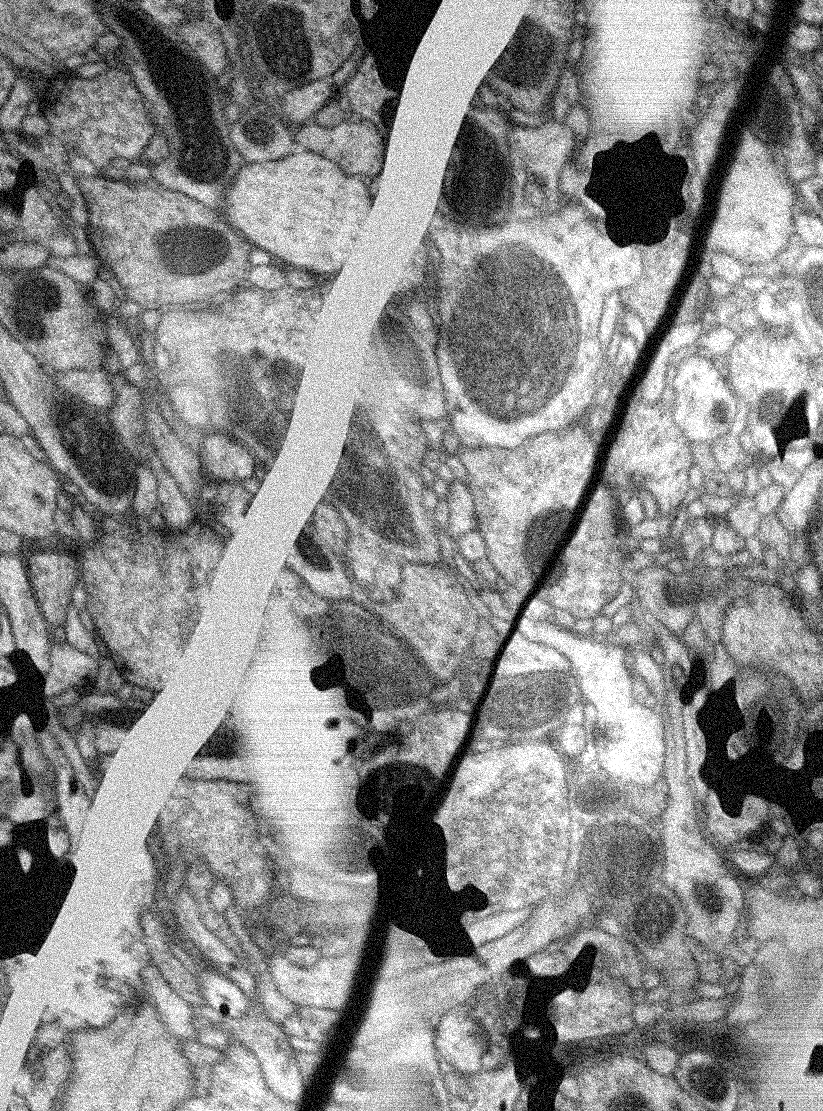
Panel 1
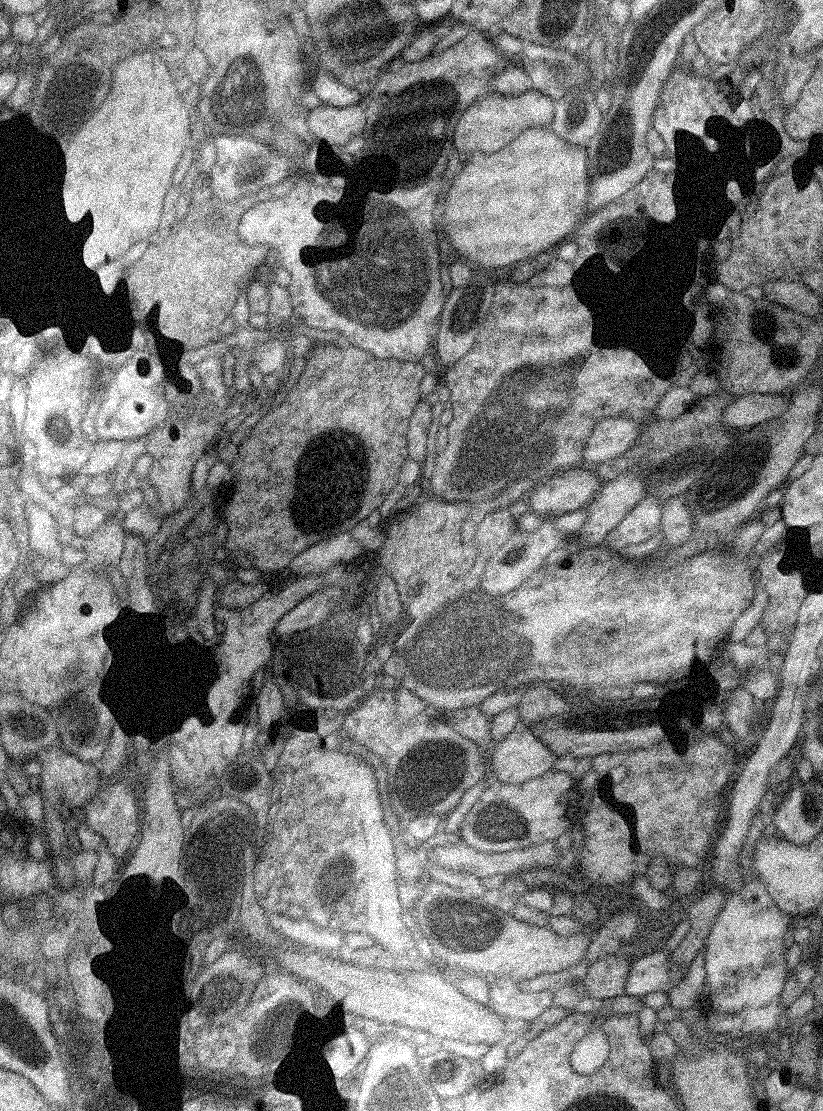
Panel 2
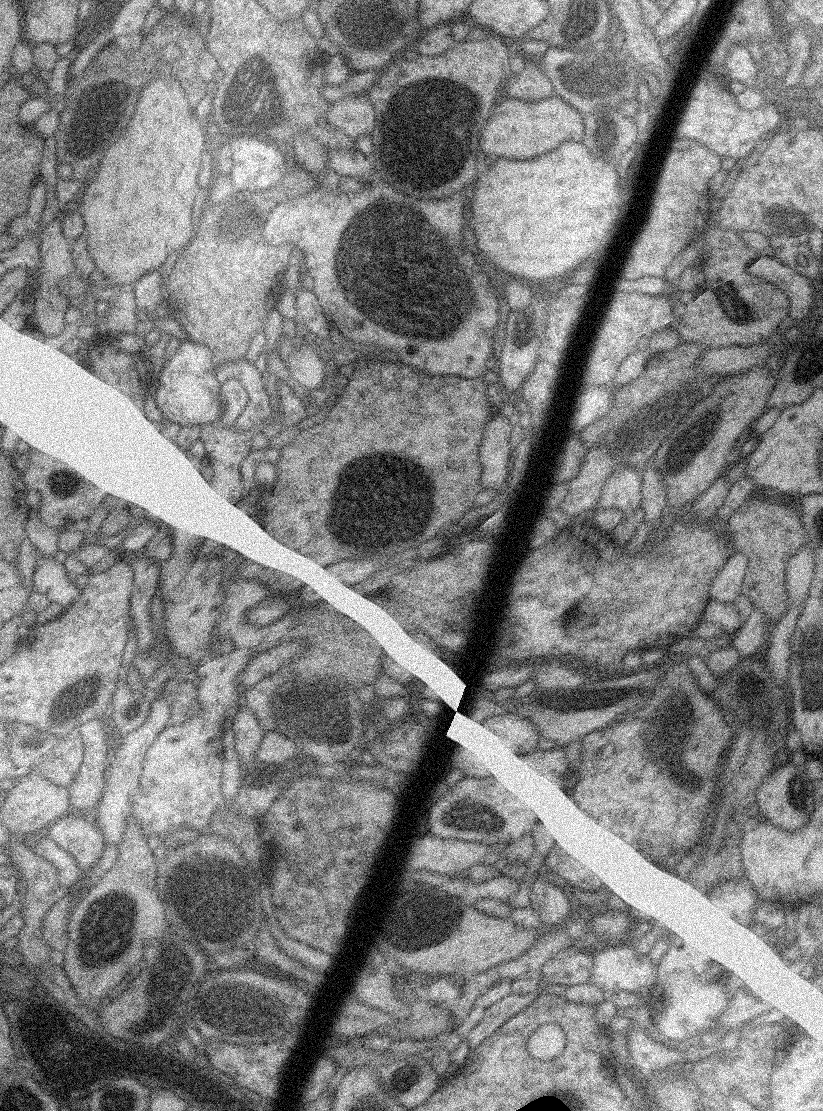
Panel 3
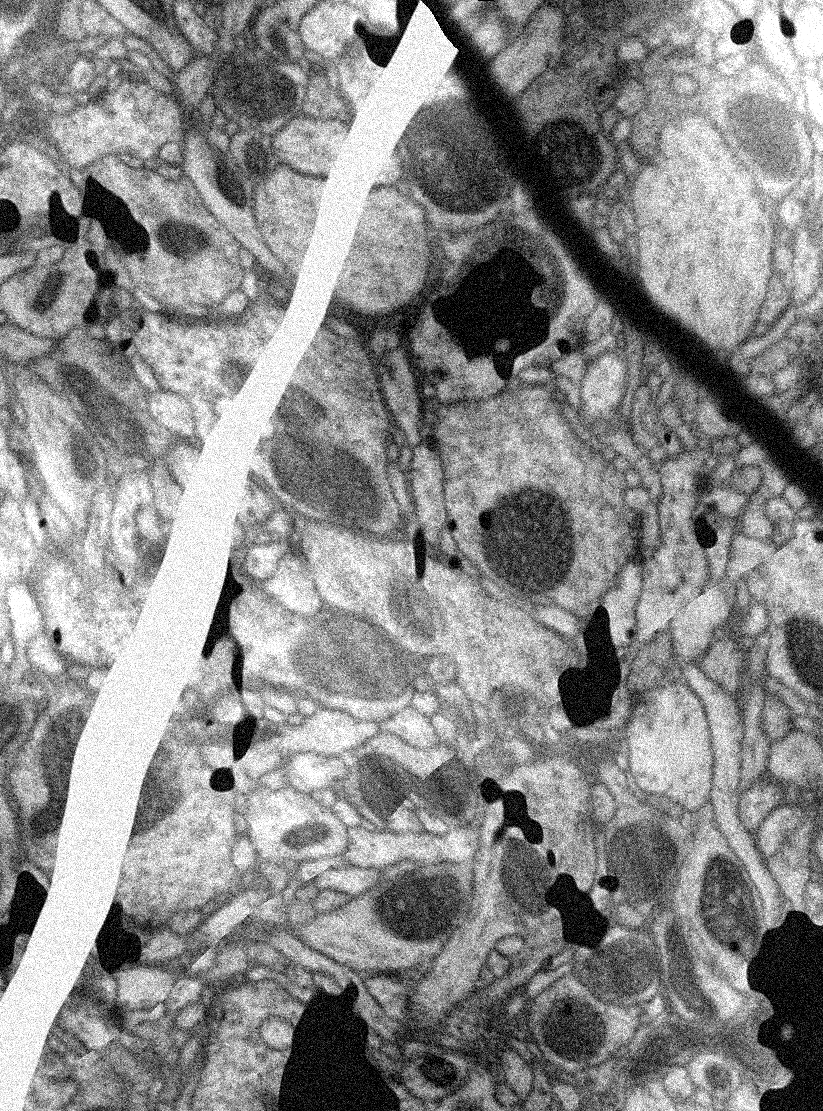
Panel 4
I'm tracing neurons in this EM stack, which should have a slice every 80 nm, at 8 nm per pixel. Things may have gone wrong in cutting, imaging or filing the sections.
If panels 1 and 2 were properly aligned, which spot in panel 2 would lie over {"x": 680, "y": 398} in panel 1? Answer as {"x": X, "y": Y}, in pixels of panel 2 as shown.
{"x": 156, "y": 391}

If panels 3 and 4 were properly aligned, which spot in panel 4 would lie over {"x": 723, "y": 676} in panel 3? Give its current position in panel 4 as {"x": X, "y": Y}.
{"x": 20, "y": 715}

